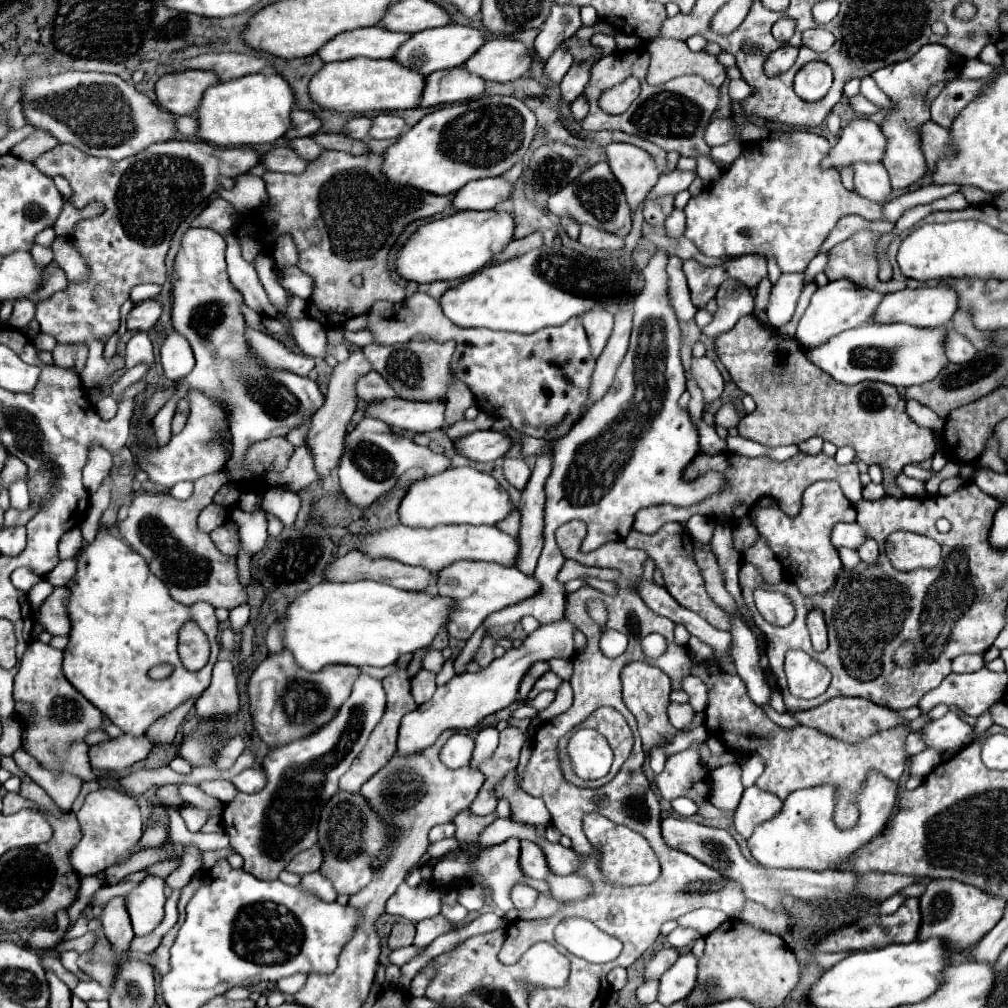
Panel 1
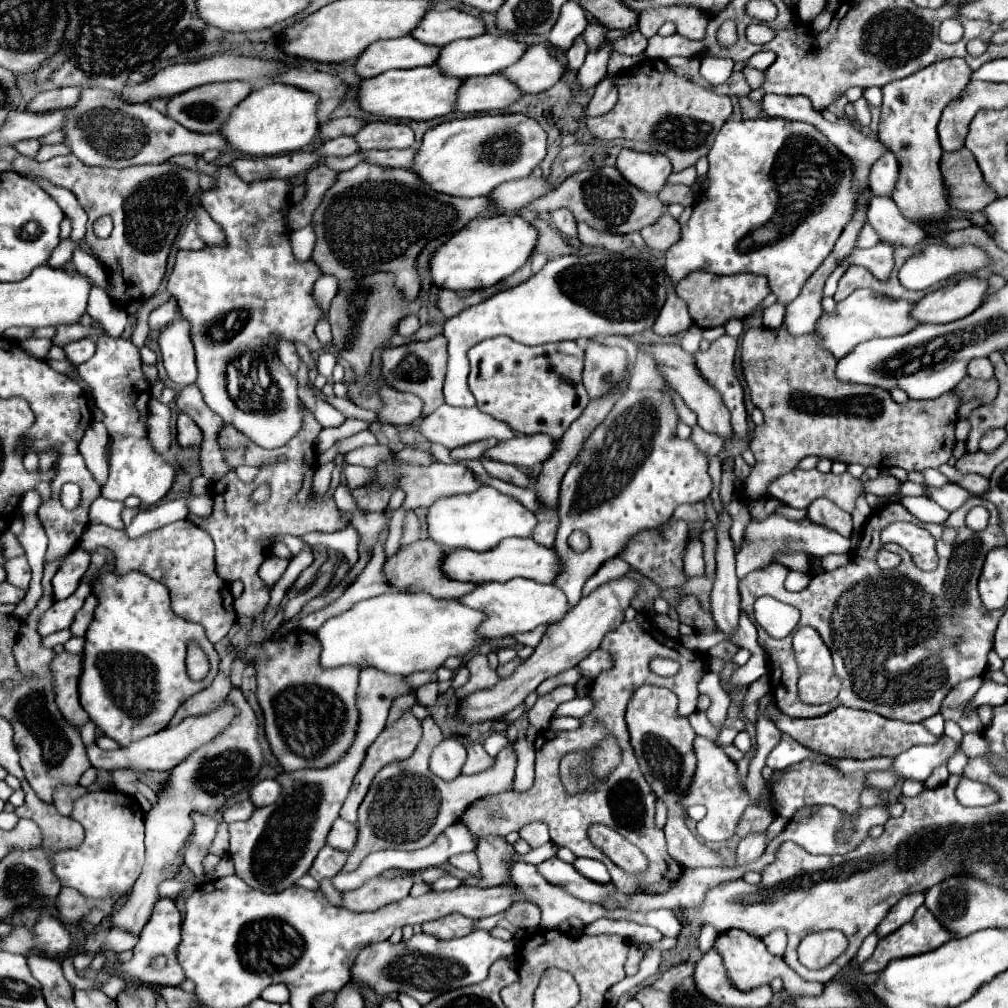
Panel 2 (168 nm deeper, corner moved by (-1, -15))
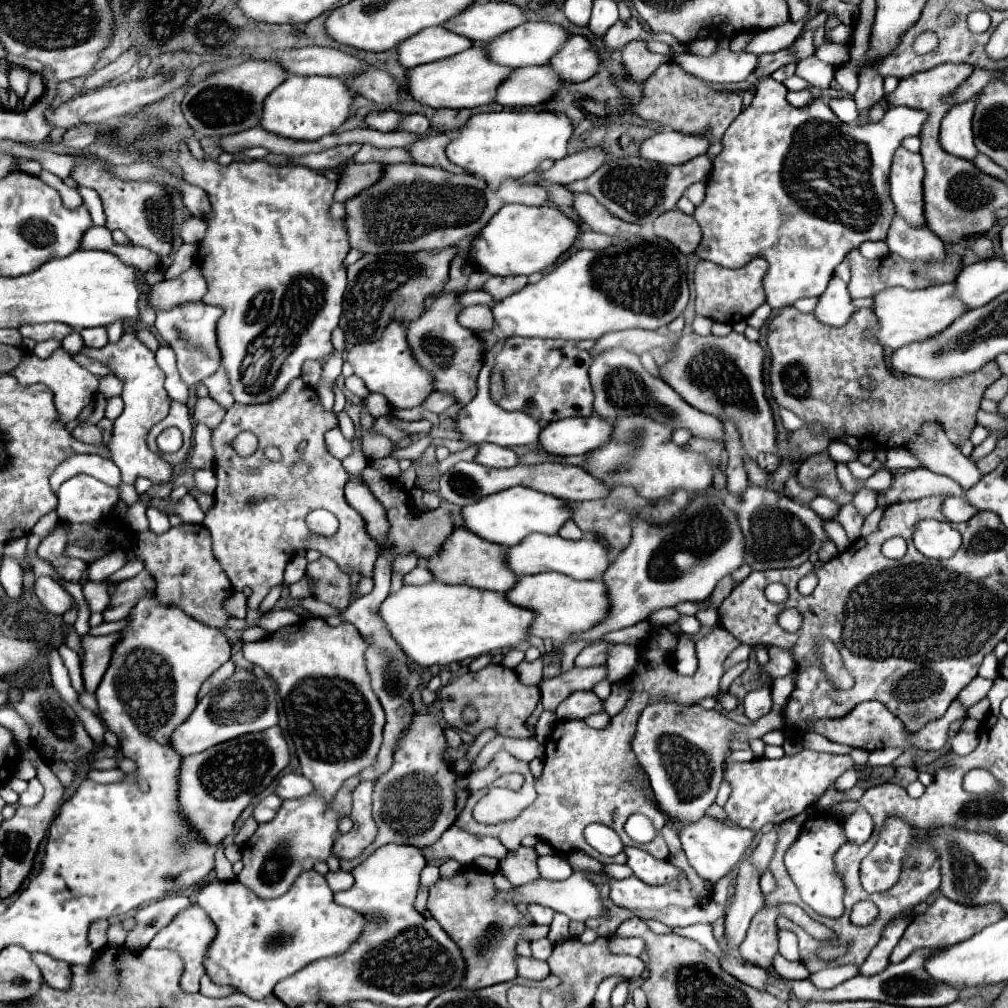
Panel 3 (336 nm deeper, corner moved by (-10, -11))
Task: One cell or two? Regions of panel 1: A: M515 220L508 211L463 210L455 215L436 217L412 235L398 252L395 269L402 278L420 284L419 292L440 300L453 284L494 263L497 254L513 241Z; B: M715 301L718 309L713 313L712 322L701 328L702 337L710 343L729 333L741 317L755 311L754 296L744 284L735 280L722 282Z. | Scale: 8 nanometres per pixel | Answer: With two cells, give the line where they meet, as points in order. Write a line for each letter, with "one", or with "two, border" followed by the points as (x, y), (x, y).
A: two, border (420, 284), (445, 279), (452, 284)
B: one

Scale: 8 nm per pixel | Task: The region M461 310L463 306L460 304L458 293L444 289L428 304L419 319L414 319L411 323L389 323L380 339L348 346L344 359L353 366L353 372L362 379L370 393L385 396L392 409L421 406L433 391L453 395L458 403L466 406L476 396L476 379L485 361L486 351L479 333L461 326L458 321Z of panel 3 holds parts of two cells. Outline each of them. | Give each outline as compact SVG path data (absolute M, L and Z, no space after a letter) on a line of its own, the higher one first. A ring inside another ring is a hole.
M444 289L439 293L419 319L407 323L407 340L413 359L425 369L436 375L435 391L455 396L457 402L466 406L476 396L476 382L480 368L485 361L485 348L479 333L461 326L458 321L463 306L455 291Z
M389 323L380 339L371 343L348 346L344 359L353 366L353 372L362 379L370 393L385 396L392 409L411 409L414 406L421 406L435 391L436 375L425 371L417 360L413 359L407 340L407 323Z

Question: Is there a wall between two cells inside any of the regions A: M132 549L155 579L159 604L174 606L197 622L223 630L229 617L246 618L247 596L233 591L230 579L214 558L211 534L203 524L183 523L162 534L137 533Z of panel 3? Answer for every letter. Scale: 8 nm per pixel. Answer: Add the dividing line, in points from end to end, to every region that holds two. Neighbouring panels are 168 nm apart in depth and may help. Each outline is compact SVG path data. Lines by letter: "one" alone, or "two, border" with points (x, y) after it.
A: two, border (232, 590), (223, 602), (223, 609), (229, 616)

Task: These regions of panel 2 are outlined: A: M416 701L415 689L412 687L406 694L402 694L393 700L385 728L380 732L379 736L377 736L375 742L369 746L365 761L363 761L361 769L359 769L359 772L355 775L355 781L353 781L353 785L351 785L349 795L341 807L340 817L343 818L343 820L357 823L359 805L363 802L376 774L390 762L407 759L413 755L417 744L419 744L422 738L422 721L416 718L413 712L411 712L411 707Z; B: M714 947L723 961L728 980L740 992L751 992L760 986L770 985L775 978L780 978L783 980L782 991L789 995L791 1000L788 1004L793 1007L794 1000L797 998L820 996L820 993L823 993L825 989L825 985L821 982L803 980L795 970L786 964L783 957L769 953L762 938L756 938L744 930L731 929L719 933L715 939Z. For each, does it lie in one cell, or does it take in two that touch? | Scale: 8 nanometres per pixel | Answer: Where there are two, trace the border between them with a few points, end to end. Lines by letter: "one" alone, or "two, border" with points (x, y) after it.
A: two, border (410, 709), (407, 708), (397, 719), (385, 725)
B: one

